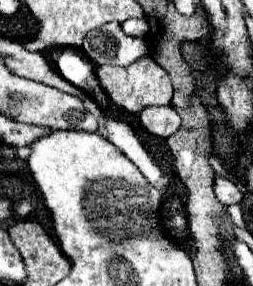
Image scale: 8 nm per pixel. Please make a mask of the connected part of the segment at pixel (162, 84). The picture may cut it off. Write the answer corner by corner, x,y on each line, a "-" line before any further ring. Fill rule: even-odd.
149,55
137,59
129,67
109,67
109,65
99,67
97,79
99,79
101,87
107,91
107,95
111,97
111,101
115,105
127,109
129,113
139,113
141,109
145,109
149,105
169,105
171,97
173,97
173,87
171,87
171,79
169,79
167,71
163,67
159,67

